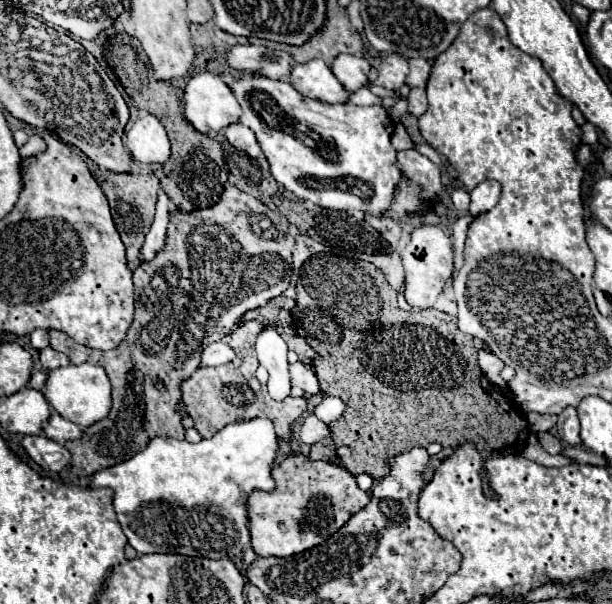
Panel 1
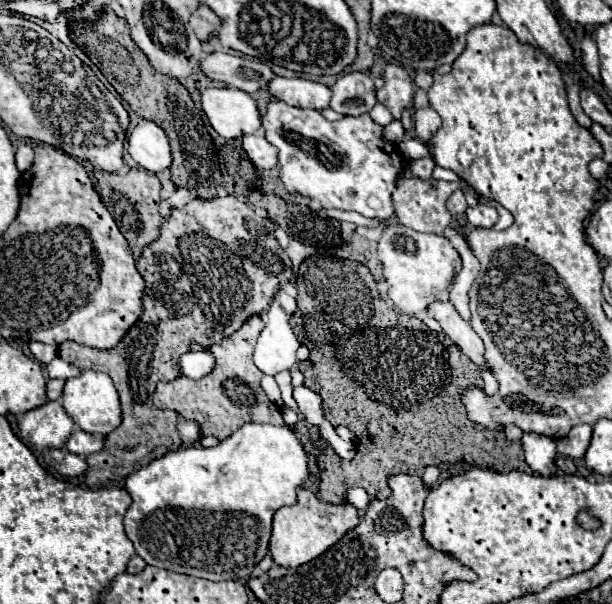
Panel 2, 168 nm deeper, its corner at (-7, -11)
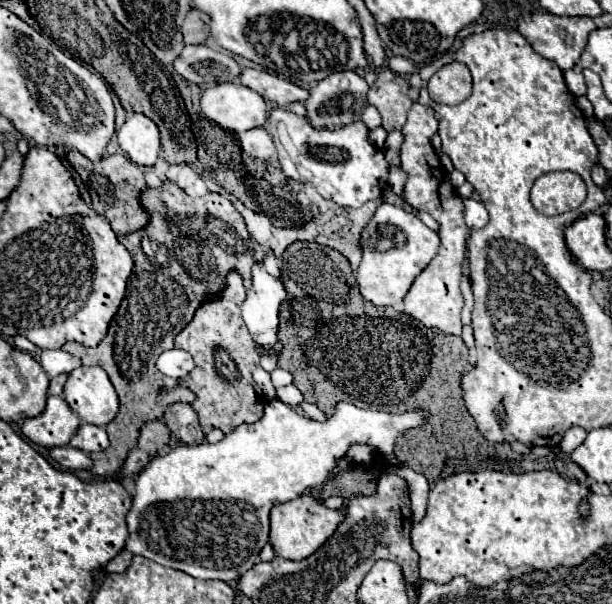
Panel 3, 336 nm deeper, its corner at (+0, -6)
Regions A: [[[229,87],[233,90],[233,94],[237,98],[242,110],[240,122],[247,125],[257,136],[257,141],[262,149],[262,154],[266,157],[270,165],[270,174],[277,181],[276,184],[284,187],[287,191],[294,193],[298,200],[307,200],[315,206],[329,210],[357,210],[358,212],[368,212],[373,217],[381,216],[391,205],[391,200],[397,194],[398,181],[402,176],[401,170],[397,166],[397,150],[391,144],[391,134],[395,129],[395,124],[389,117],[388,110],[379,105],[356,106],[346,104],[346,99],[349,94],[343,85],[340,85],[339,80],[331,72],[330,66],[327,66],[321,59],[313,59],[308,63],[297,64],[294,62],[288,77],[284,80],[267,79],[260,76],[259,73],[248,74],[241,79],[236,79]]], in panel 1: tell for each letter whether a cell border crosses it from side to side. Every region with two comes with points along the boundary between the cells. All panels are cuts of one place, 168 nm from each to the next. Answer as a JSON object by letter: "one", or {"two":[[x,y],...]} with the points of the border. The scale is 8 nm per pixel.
{"A":{"two":[[284,79],[307,98],[315,98],[329,103],[345,103]]}}

